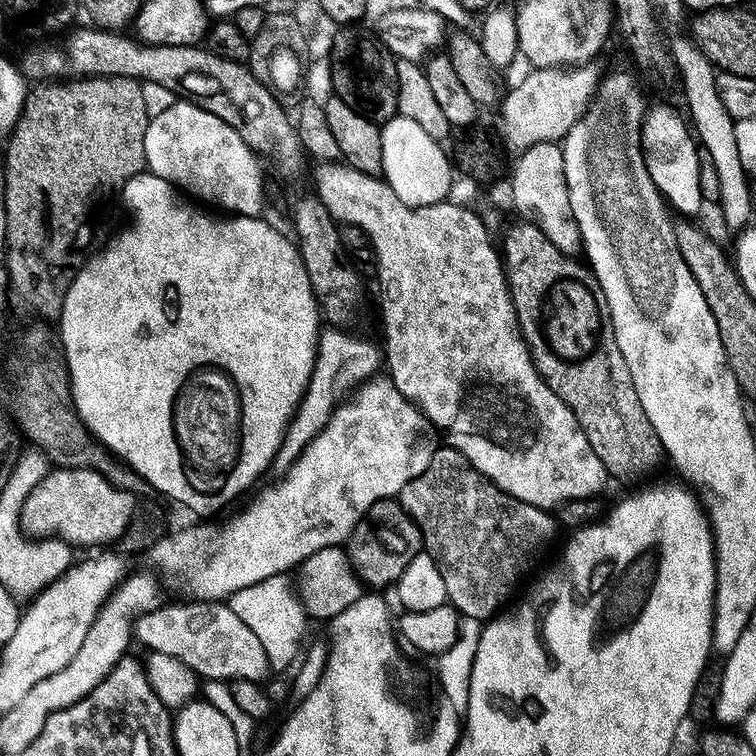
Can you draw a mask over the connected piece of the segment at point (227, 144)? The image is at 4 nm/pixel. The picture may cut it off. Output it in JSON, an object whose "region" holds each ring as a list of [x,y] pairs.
{"region":[[[177,99],[170,110],[162,110],[162,114],[151,117],[144,145],[147,171],[170,182],[181,193],[197,196],[192,198],[205,200],[200,201],[205,205],[217,204],[228,214],[260,216],[263,213],[264,176],[260,173],[261,161],[257,153],[248,148],[243,138],[222,122],[222,118],[191,99]]]}

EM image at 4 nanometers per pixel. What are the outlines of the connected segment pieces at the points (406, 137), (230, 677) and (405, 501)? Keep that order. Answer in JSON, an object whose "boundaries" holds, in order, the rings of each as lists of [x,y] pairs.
{"boundaries":[[[[395,115],[391,120],[383,121],[380,129],[382,134],[382,179],[385,184],[402,198],[402,202],[411,208],[425,208],[431,204],[438,204],[449,199],[448,191],[452,188],[452,176],[454,177],[454,165],[449,153],[443,152],[441,141],[430,138],[422,126],[416,125],[411,118]]],[[[179,602],[164,608],[155,607],[141,613],[135,620],[134,636],[147,647],[149,651],[168,654],[195,672],[201,679],[222,680],[230,682],[237,679],[256,680],[259,674],[267,669],[267,656],[258,636],[236,614],[231,605],[224,602]]],[[[446,458],[433,459],[426,471],[401,489],[398,503],[419,526],[425,552],[439,564],[441,571],[450,573],[446,584],[449,605],[465,619],[487,622],[497,615],[496,610],[507,600],[532,556],[555,534],[558,520],[551,511],[516,501],[480,473],[462,466],[457,468],[454,461]]]]}

